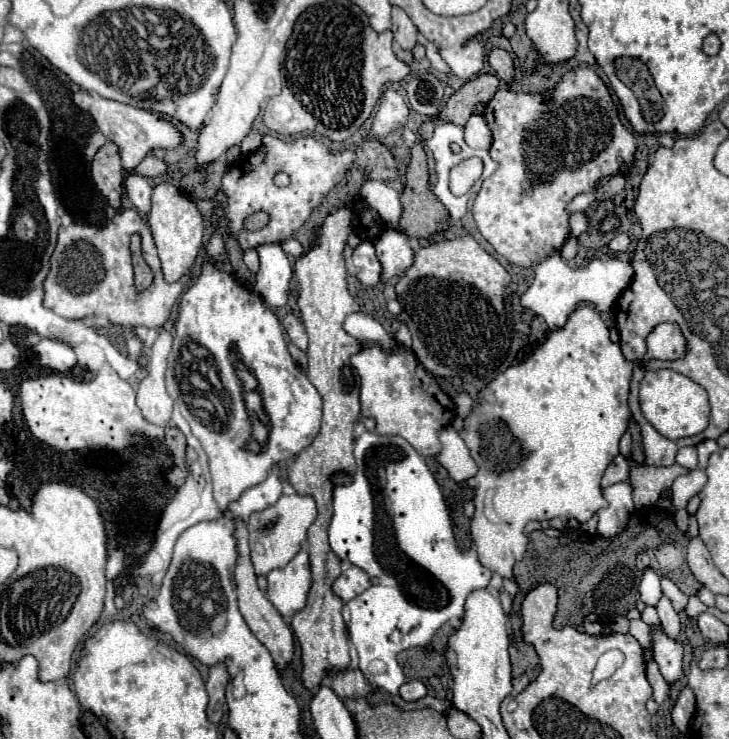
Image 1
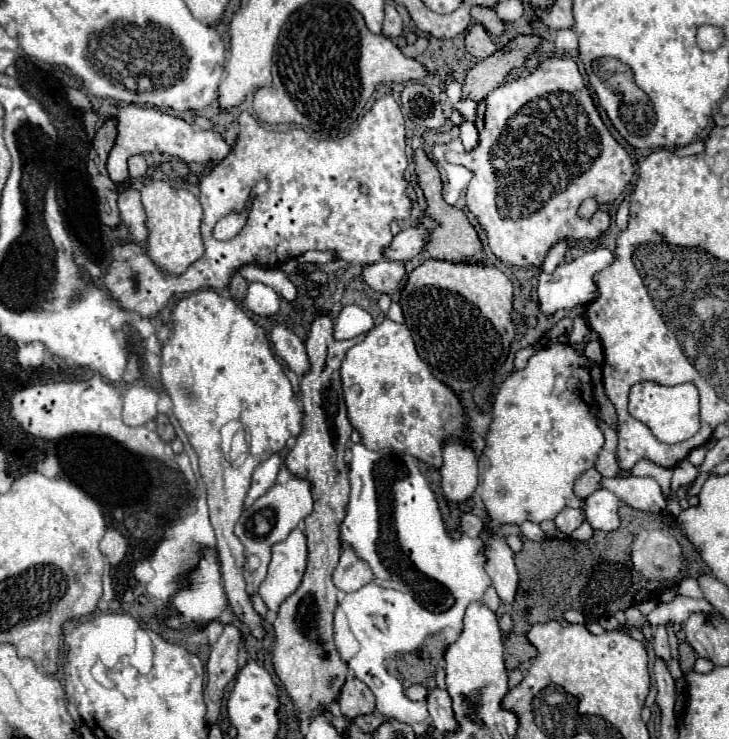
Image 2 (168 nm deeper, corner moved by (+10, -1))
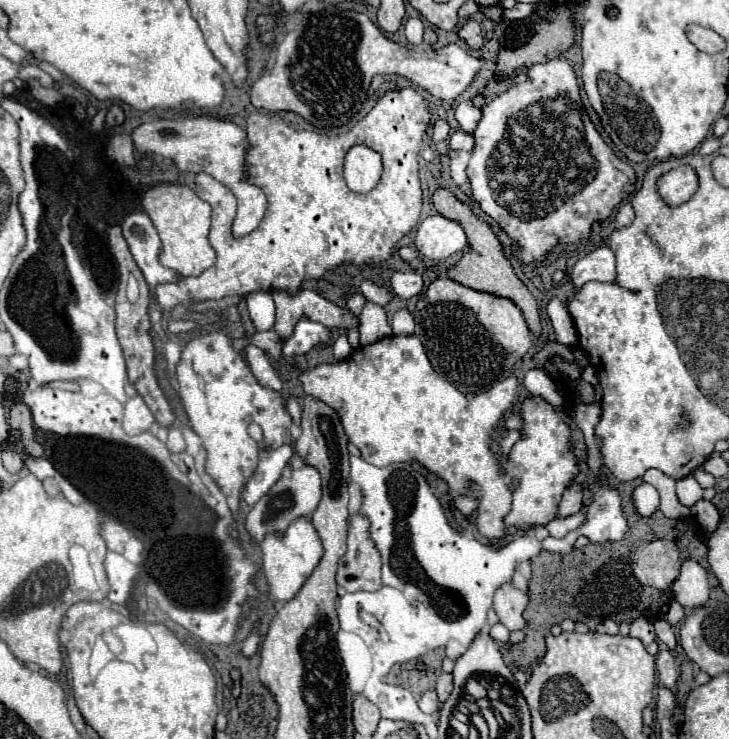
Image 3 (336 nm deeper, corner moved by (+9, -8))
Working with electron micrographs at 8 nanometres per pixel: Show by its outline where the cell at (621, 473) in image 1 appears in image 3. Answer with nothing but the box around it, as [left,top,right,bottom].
[558,483,582,519]

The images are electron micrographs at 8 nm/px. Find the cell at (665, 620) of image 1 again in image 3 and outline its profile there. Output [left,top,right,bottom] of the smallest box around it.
[656,651,678,691]

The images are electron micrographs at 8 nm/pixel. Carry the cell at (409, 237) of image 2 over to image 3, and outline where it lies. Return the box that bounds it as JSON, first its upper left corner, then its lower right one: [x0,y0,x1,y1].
[414,215,468,261]

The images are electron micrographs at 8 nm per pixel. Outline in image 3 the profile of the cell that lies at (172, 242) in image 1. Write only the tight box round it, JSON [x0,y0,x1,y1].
[142,183,216,277]

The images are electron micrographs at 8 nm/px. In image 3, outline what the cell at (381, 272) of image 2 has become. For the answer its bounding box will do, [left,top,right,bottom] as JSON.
[390,271,424,299]

